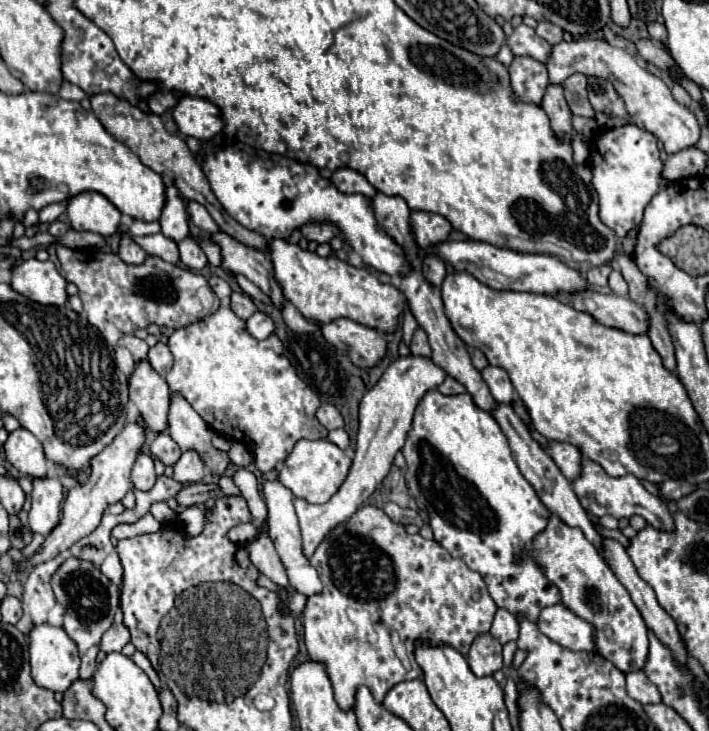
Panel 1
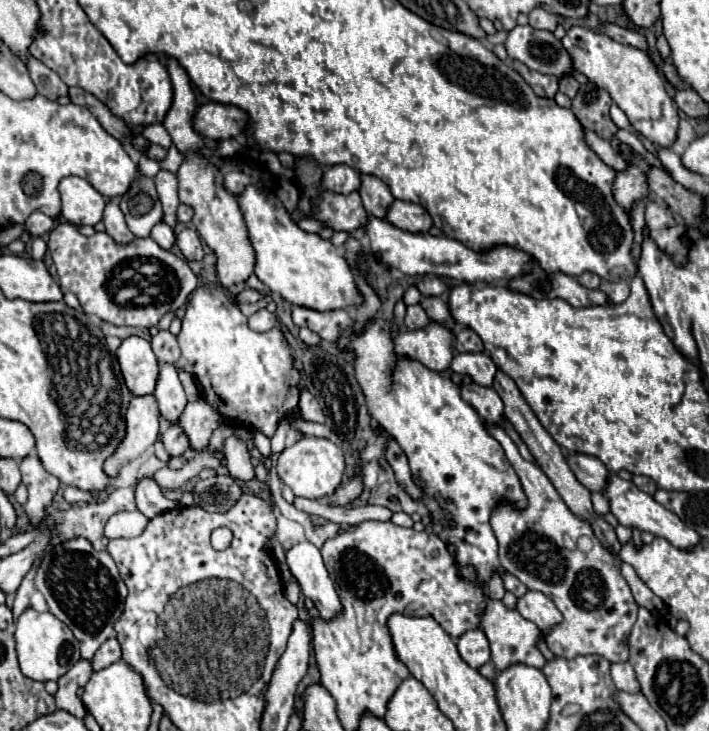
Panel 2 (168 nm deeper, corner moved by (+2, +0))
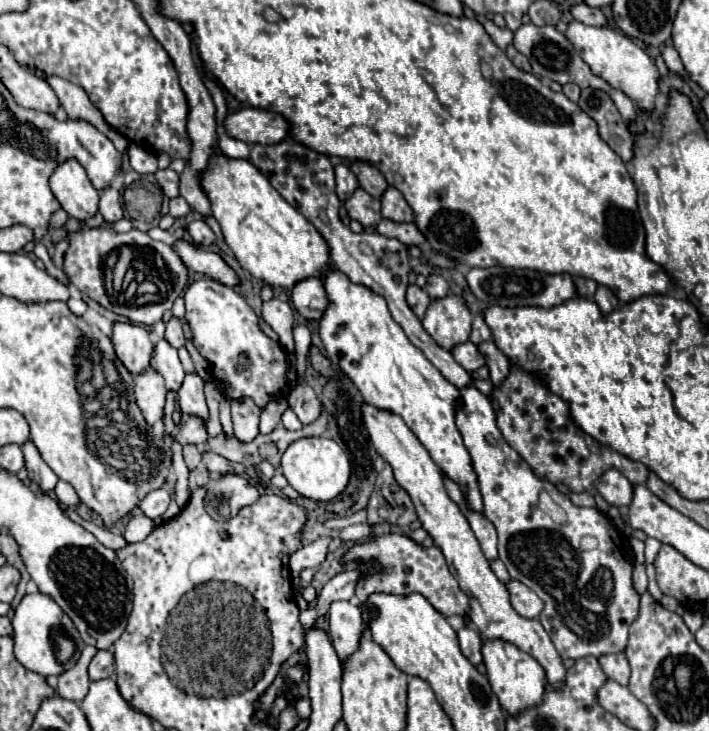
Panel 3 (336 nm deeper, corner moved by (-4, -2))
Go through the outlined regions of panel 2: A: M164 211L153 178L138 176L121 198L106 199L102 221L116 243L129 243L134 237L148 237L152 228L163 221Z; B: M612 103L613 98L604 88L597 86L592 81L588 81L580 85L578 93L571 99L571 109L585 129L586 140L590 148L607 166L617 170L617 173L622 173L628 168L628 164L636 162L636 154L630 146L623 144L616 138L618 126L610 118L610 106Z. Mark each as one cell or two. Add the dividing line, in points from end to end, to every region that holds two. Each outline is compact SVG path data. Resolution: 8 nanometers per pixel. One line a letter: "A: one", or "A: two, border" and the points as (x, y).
A: two, border (120, 198), (118, 201), (119, 208), (124, 216), (127, 227), (134, 236)
B: two, border (585, 131), (595, 132), (606, 140), (628, 163)

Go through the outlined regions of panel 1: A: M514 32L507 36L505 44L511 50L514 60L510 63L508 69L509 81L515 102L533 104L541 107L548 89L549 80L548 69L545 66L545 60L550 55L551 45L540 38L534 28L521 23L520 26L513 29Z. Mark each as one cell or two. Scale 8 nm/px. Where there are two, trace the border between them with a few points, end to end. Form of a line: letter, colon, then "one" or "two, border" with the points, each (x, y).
A: two, border (515, 57), (530, 55), (544, 63)

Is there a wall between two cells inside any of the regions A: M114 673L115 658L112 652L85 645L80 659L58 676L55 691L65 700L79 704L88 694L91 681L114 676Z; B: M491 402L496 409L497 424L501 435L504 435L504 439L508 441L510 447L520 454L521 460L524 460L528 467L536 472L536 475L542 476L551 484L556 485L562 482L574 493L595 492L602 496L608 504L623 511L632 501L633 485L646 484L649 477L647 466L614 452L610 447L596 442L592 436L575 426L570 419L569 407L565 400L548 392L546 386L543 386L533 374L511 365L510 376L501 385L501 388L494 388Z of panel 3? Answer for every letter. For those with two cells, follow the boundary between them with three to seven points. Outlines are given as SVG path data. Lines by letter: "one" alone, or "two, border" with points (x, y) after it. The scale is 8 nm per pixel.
A: two, border (98, 650), (91, 658), (87, 668), (87, 674), (91, 680)
B: two, border (633, 484), (615, 467), (609, 467), (594, 481), (594, 491)

